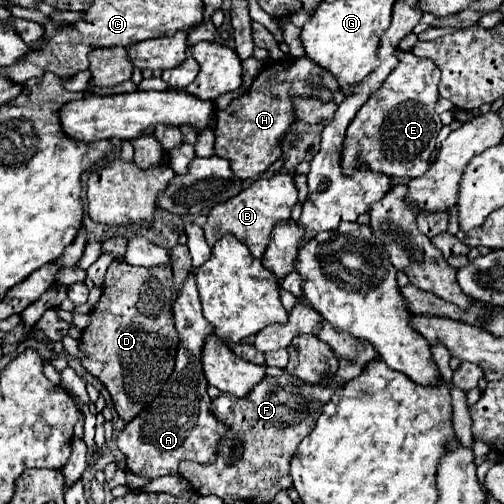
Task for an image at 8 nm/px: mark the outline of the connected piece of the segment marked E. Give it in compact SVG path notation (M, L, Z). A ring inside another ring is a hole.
M399 50L397 56L399 66L385 78L381 88L367 98L367 104L361 106L347 128L343 142L343 172L347 176L365 164L391 178L413 180L423 176L431 164L437 134L443 126L439 114L435 112L441 72L433 60L419 58L409 50Z

